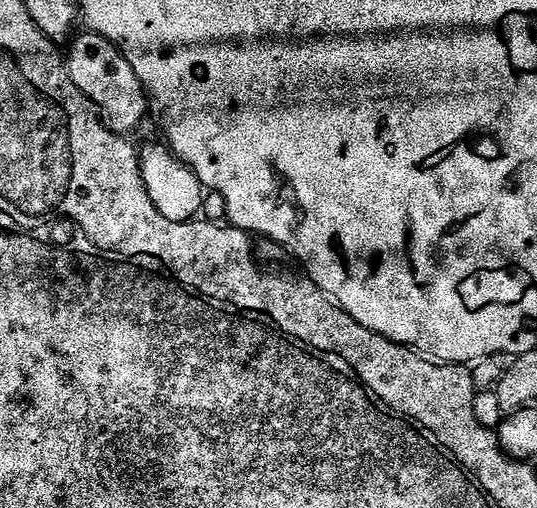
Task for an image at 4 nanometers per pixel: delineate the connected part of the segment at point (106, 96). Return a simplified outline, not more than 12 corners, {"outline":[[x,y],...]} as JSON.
{"outline":[[86,30],[64,67],[111,130],[130,134],[148,97],[112,42]]}

